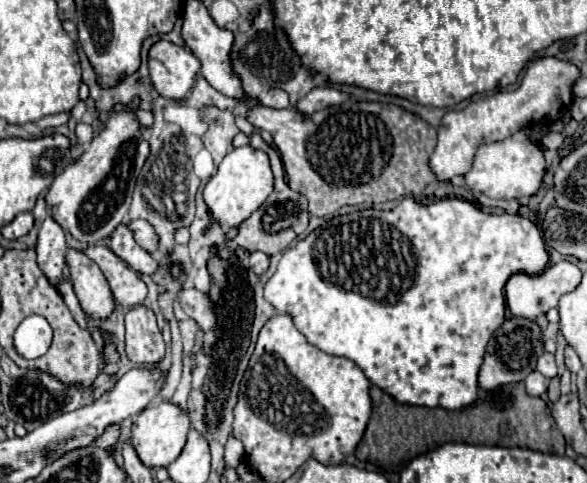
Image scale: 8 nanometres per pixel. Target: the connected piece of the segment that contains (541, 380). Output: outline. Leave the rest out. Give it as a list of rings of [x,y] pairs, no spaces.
[[[531,372],[527,378],[525,378],[525,388],[527,388],[527,394],[529,396],[541,396],[549,386],[549,380],[545,376],[541,376],[541,372]]]

